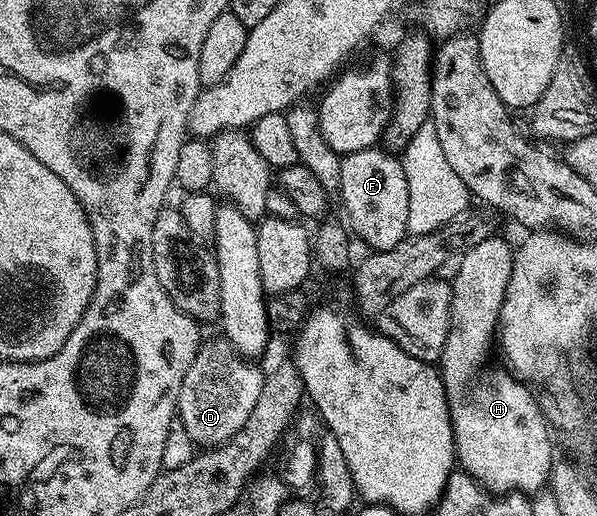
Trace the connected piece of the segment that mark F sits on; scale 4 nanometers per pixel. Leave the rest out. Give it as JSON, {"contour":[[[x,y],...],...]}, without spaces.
{"contour":[[[380,147],[343,154],[340,158],[338,196],[348,216],[347,228],[355,236],[357,233],[369,245],[369,250],[390,251],[390,247],[398,247],[398,243],[409,236],[407,216],[410,196],[399,156],[391,157]]]}

